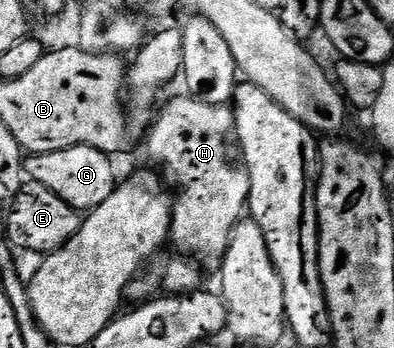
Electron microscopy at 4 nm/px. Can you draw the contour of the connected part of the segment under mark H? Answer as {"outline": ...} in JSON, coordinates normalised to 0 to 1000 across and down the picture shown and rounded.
{"outline":[[[467,276],[470,282],[444,282],[404,330],[393,339],[393,353],[383,362],[383,376],[373,385],[373,443],[396,466],[391,474],[409,491],[411,509],[421,514],[437,537],[447,534],[457,546],[454,569],[442,572],[439,580],[439,684],[442,693],[454,693],[470,716],[477,718],[472,727],[482,733],[487,744],[518,779],[546,776],[546,782],[563,779],[566,750],[571,747],[571,730],[581,713],[581,690],[586,687],[586,670],[602,641],[614,638],[622,624],[622,586],[637,578],[637,520],[632,517],[632,494],[624,477],[609,471],[604,463],[596,466],[586,457],[586,414],[591,425],[591,399],[596,397],[596,319],[584,302],[553,305],[553,290],[546,287],[518,287],[505,276]]]}

